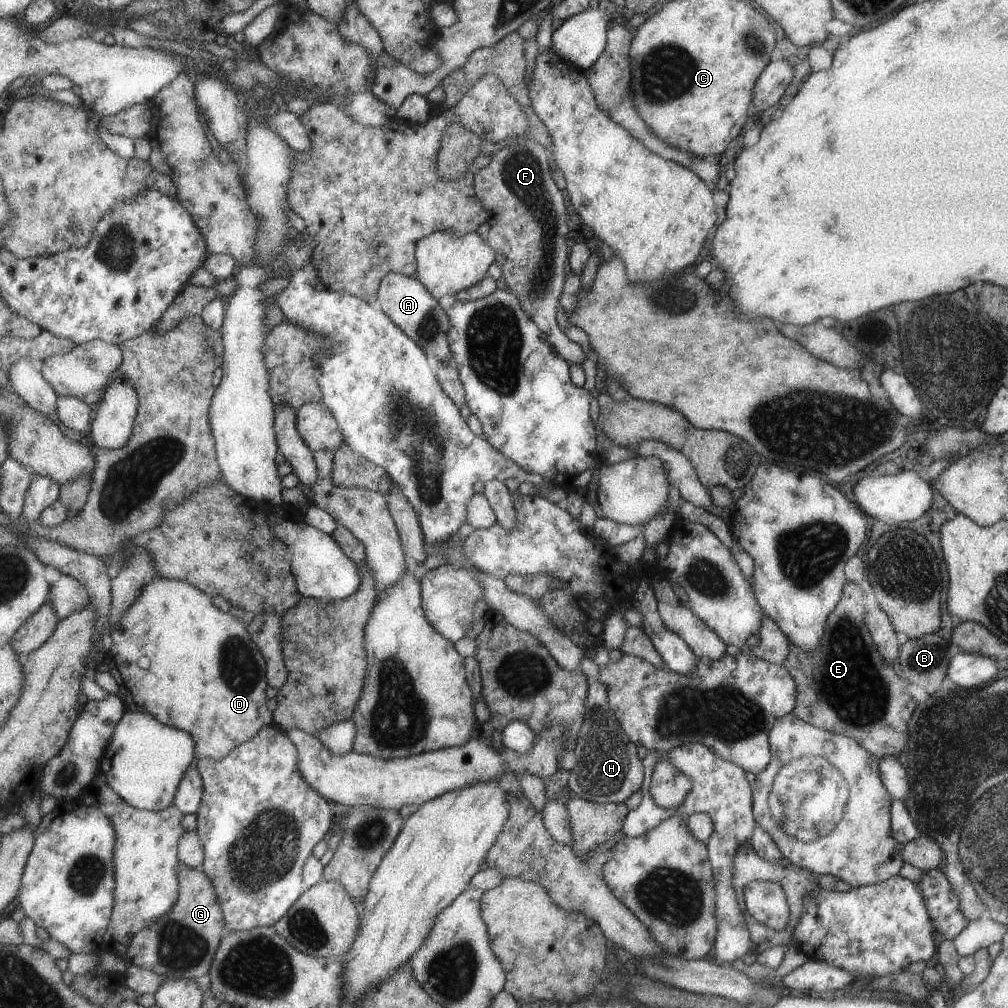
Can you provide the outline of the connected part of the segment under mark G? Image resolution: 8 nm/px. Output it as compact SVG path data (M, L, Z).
M182 862L177 866L181 884L179 902L153 922L152 926L141 930L133 938L127 959L130 964L155 970L169 979L191 979L204 981L211 972L215 956L220 948L221 934L225 929L222 902L211 878L204 871L189 868Z

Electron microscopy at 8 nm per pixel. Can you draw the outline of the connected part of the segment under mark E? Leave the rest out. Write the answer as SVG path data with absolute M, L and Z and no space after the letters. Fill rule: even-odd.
M847 581L842 587L842 598L839 598L838 605L831 610L824 623L823 638L819 640L821 644L815 648L815 652L805 654L797 646L791 646L789 643L789 652L781 667L790 672L794 683L797 684L797 697L792 714L819 729L857 740L878 760L881 758L901 760L901 756L906 752L907 722L910 721L916 703L907 691L909 683L899 674L896 665L887 664L883 660L878 647L871 639L870 632L863 622L864 605L861 588L858 584Z

